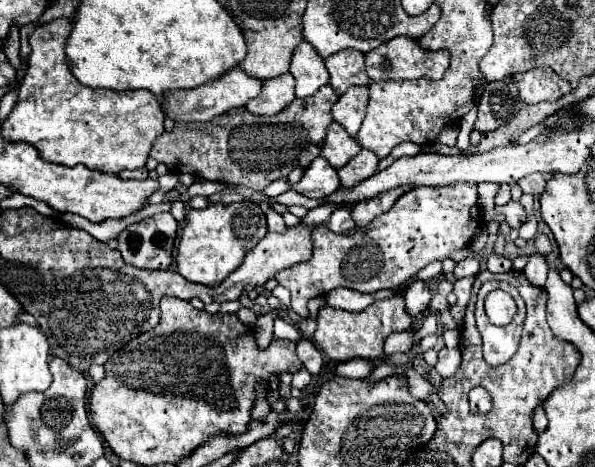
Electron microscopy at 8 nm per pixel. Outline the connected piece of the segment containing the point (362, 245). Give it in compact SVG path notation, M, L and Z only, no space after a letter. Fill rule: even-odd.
M457 182L453 186L441 188L413 188L405 196L397 198L397 202L385 214L377 216L365 228L353 228L349 234L335 234L327 226L317 226L311 234L313 254L309 260L293 264L281 272L277 272L277 282L291 292L291 310L301 318L307 318L307 300L315 296L325 296L333 288L351 288L359 292L375 292L381 288L397 288L415 276L421 268L435 260L451 258L455 250L461 250L471 242L477 228L483 224L479 194L475 182Z

